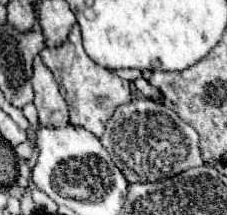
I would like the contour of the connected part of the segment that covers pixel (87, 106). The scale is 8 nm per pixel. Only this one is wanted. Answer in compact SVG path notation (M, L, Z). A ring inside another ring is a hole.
M77 24L73 26L67 42L63 42L59 48L43 48L39 52L39 56L41 56L43 64L55 76L55 82L61 90L61 96L65 98L65 102L69 106L71 124L89 128L89 132L93 132L97 138L103 136L105 124L113 116L115 108L119 104L131 102L129 80L123 80L123 78L111 74L107 68L101 68L99 64L95 64L87 56L87 52L83 50L83 44L81 44L81 30Z

